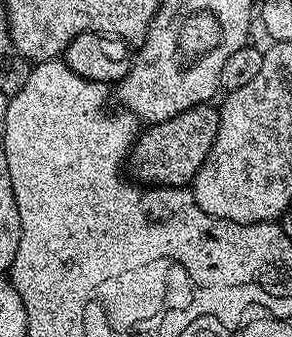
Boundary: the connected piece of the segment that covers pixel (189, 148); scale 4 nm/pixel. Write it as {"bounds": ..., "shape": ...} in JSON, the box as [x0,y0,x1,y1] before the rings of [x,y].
{"bounds":[129,105,219,188],"shape":[[[214,105],[194,106],[169,120],[152,122],[136,137],[129,155],[129,170],[148,187],[177,186],[187,188],[195,181],[195,173],[205,164],[205,156],[215,143],[219,131],[219,112]]]}

